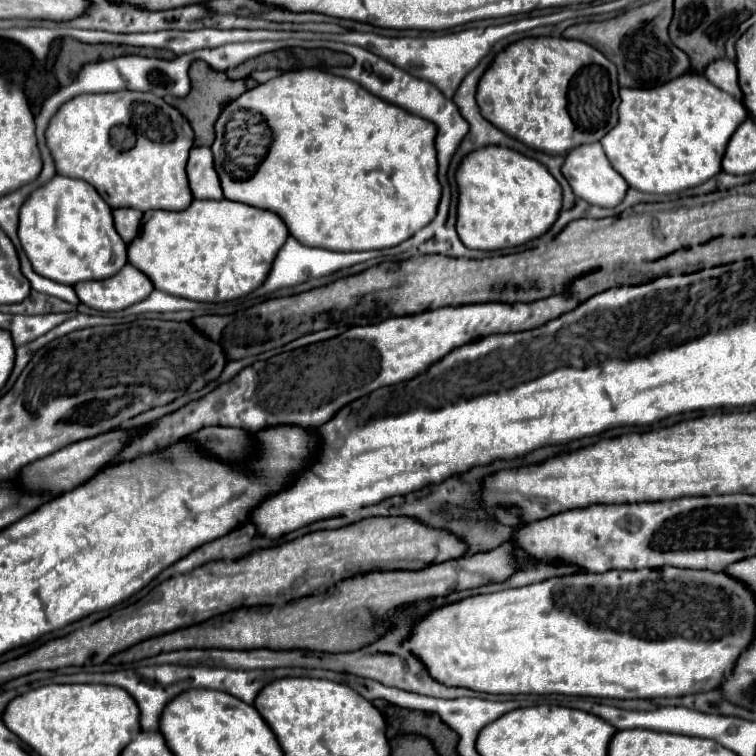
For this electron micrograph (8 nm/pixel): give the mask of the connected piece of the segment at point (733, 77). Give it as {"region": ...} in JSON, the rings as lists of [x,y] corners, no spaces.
{"region":[[[717,59],[717,61],[711,61],[707,67],[705,67],[705,77],[719,89],[731,93],[735,99],[743,99],[743,93],[737,85],[737,67],[733,61],[729,59]]]}

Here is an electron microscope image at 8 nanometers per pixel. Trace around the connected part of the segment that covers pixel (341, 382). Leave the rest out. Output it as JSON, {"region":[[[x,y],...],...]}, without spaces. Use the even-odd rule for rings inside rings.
{"region":[[[557,295],[533,303],[477,303],[443,307],[419,315],[393,317],[377,325],[351,327],[333,339],[293,351],[293,357],[289,359],[285,359],[287,355],[277,355],[271,359],[271,365],[257,361],[245,367],[237,377],[233,377],[229,383],[219,385],[203,399],[153,421],[149,425],[149,431],[127,445],[113,463],[133,459],[141,453],[157,451],[177,441],[179,437],[187,437],[197,429],[213,425],[239,427],[251,433],[271,425],[299,425],[305,429],[317,429],[347,403],[365,397],[379,387],[397,385],[425,373],[429,365],[437,363],[441,357],[461,345],[473,343],[485,335],[519,333],[541,327],[545,321],[561,317],[561,313],[573,311],[577,305],[579,301],[575,301],[573,295]],[[287,361],[291,361],[291,365],[287,365]]]}

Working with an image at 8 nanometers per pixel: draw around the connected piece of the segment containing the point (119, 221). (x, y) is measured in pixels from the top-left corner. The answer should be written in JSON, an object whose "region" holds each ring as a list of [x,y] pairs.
{"region":[[[123,207],[123,209],[113,209],[113,221],[115,221],[115,229],[117,233],[121,233],[121,239],[125,243],[131,243],[131,239],[137,235],[139,223],[141,223],[143,213],[131,207]]]}

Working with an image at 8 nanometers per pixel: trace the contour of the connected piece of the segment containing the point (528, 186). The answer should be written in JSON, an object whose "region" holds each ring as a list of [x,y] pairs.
{"region":[[[489,145],[489,149],[475,149],[469,157],[463,157],[455,181],[459,187],[457,203],[457,233],[463,245],[469,249],[505,249],[523,245],[535,237],[541,237],[555,223],[561,211],[561,185],[547,171],[547,167],[535,159],[521,155],[509,147]]]}

